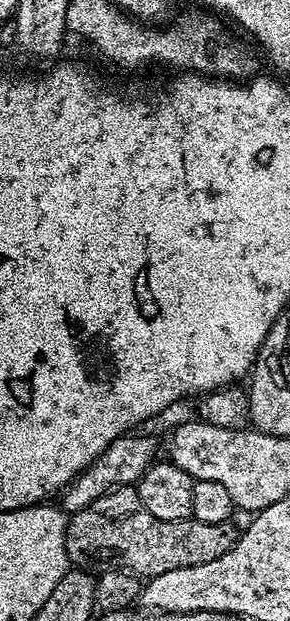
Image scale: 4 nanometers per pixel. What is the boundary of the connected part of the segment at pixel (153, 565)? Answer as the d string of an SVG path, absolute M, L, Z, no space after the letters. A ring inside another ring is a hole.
M127 486L124 488L114 488L110 492L105 492L100 498L96 498L96 502L92 502L84 510L73 513L69 517L66 526L66 553L70 559L71 565L78 570L109 570L112 572L130 572L133 576L139 578L149 578L151 576L159 576L160 574L168 574L168 570L184 570L184 566L201 566L203 562L212 562L215 558L220 558L220 554L228 554L232 550L232 546L238 543L240 535L239 529L234 529L233 523L217 524L211 526L209 522L196 522L192 518L189 520L165 520L164 518L156 518L156 514L148 514L148 510L144 510L144 502L140 502L137 487Z

